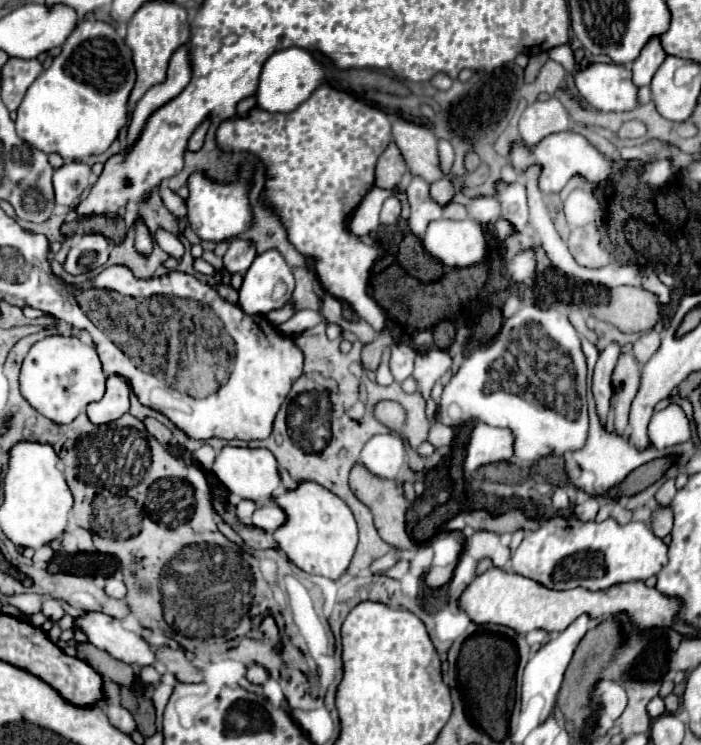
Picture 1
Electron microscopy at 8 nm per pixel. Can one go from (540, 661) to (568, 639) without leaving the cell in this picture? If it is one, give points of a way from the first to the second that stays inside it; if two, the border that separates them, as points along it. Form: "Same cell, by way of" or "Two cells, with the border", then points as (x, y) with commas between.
Same cell, by way of (554, 654)

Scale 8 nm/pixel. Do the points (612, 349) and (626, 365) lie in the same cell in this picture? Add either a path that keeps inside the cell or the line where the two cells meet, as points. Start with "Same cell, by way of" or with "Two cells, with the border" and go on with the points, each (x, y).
Two cells, with the border (610, 424), (612, 411), (610, 401), (613, 395), (611, 376), (613, 375), (617, 360), (622, 354)

